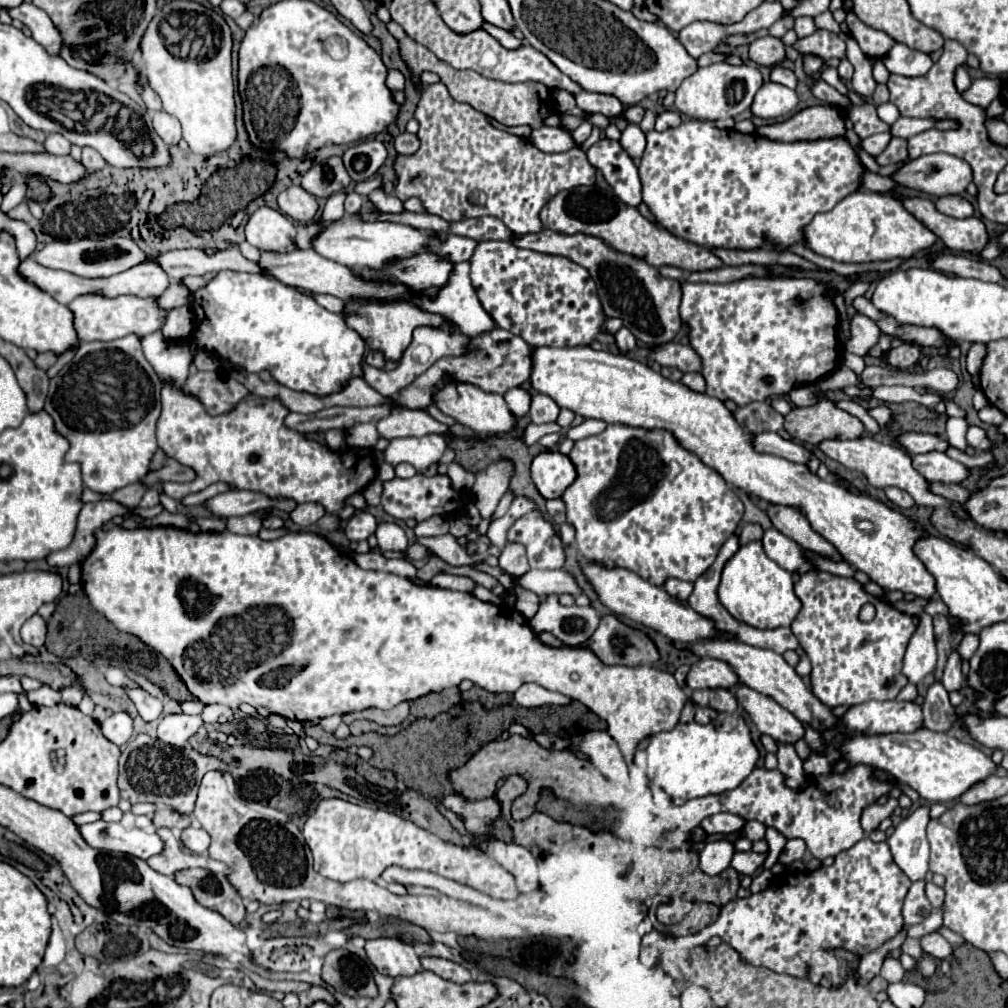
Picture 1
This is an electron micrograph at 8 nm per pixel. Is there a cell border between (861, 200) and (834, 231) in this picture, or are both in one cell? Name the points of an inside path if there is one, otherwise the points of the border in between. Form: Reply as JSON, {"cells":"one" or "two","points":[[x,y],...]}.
{"cells":"one","points":[[840,208]]}

